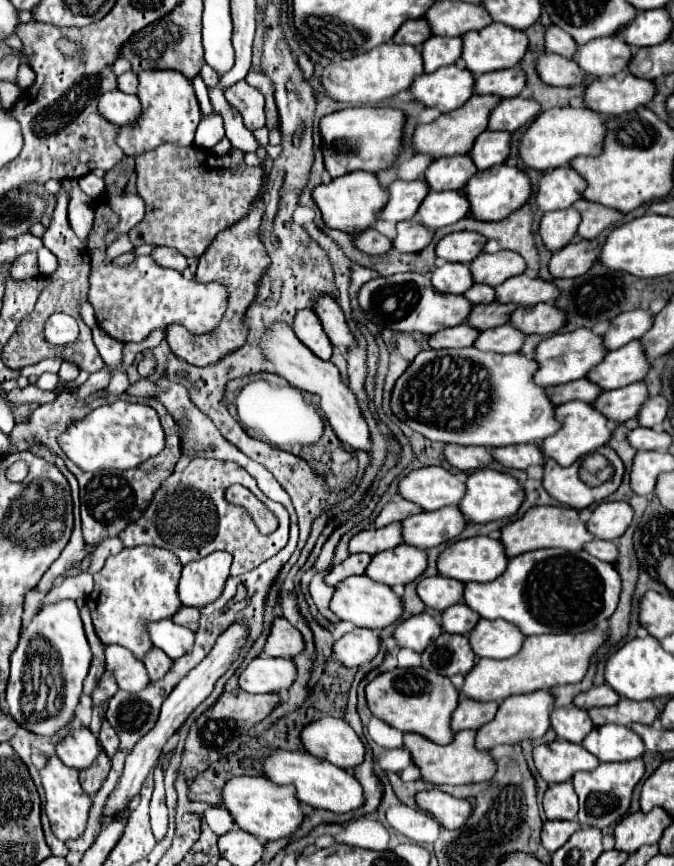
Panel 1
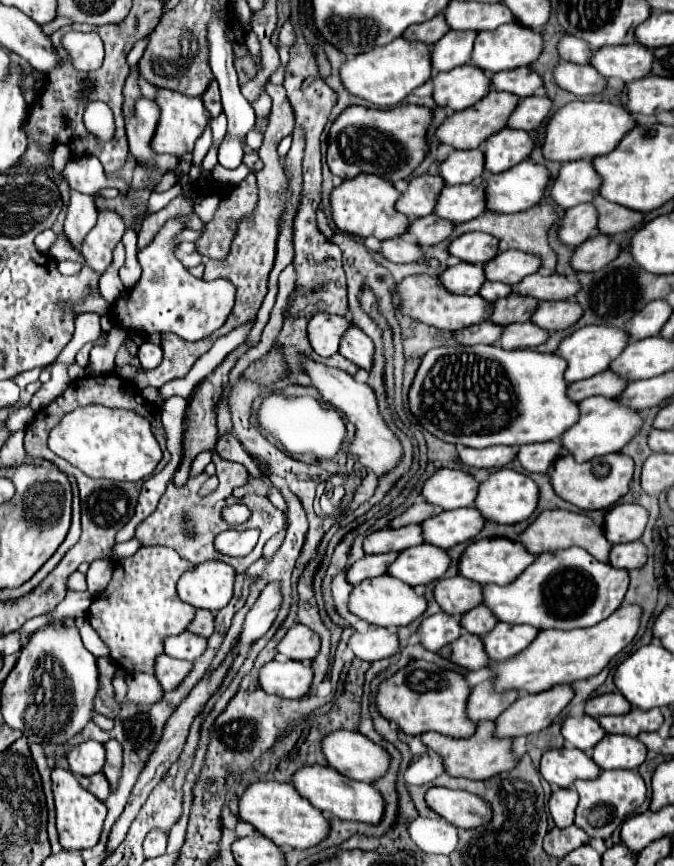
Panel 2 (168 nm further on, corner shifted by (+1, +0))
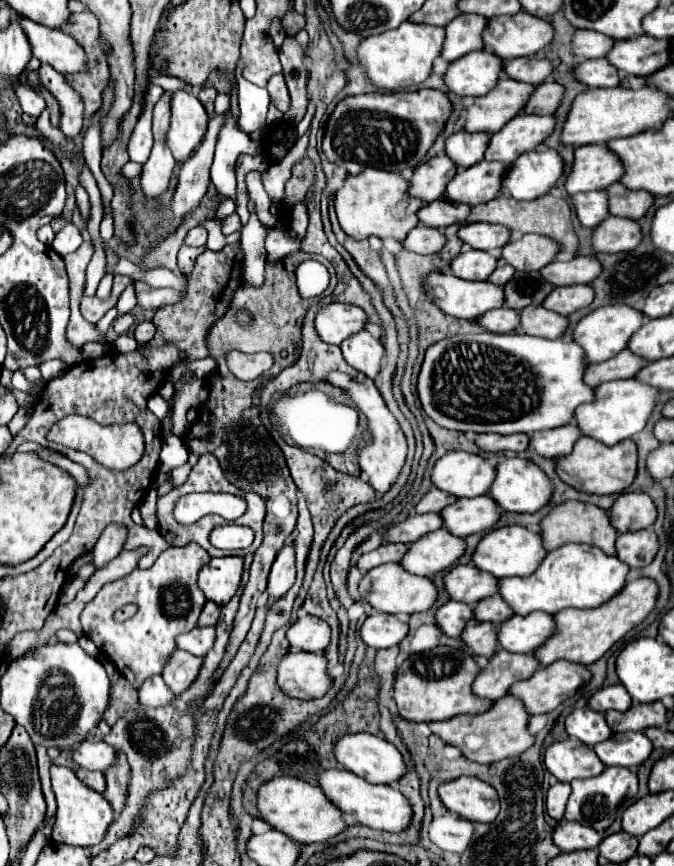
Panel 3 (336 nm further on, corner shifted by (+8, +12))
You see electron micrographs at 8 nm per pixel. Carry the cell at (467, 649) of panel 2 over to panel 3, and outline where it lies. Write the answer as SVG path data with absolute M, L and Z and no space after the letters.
M471 619L465 627L465 631L461 633L461 639L469 645L469 649L475 655L483 655L483 657L493 657L495 649L497 649L497 625L493 623L481 623Z

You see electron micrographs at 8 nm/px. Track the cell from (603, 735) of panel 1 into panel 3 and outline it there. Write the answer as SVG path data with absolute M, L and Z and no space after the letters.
M613 733L593 749L607 767L637 767L651 755L653 745L645 733Z

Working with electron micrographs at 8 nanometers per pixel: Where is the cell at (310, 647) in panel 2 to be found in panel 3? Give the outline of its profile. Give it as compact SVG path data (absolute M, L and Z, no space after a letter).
M305 615L305 617L299 617L297 623L289 627L287 639L293 649L323 653L331 641L331 627L327 625L327 621L319 617Z

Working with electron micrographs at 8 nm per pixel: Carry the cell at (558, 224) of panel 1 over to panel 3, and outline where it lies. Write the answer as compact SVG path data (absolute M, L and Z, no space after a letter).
M589 191L573 195L573 205L583 227L595 229L603 219L609 217L607 191Z

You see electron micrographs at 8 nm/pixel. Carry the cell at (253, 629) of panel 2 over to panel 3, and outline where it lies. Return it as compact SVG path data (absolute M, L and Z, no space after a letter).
M287 543L269 573L269 585L267 585L267 597L271 597L271 603L283 597L295 583L295 547L293 543Z

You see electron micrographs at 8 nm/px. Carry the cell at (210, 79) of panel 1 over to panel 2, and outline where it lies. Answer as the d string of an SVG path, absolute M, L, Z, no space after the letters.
M210 81L210 87L206 89L206 93L202 95L202 101L206 105L206 109L212 113L212 117L218 117L222 113L222 105L220 105L220 91L218 91L218 83Z

